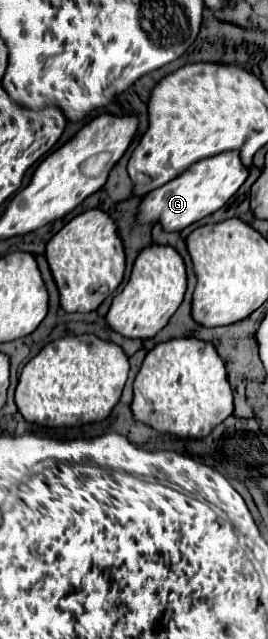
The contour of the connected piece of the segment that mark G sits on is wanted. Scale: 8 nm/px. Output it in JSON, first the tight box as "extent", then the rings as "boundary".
{"extent":[137,151,249,231],"boundary":[[[237,151],[201,159],[173,181],[147,193],[137,207],[137,223],[159,223],[165,231],[181,231],[187,225],[197,223],[199,219],[223,207],[229,201],[229,197],[243,185],[247,175],[249,171],[241,163]]]}

